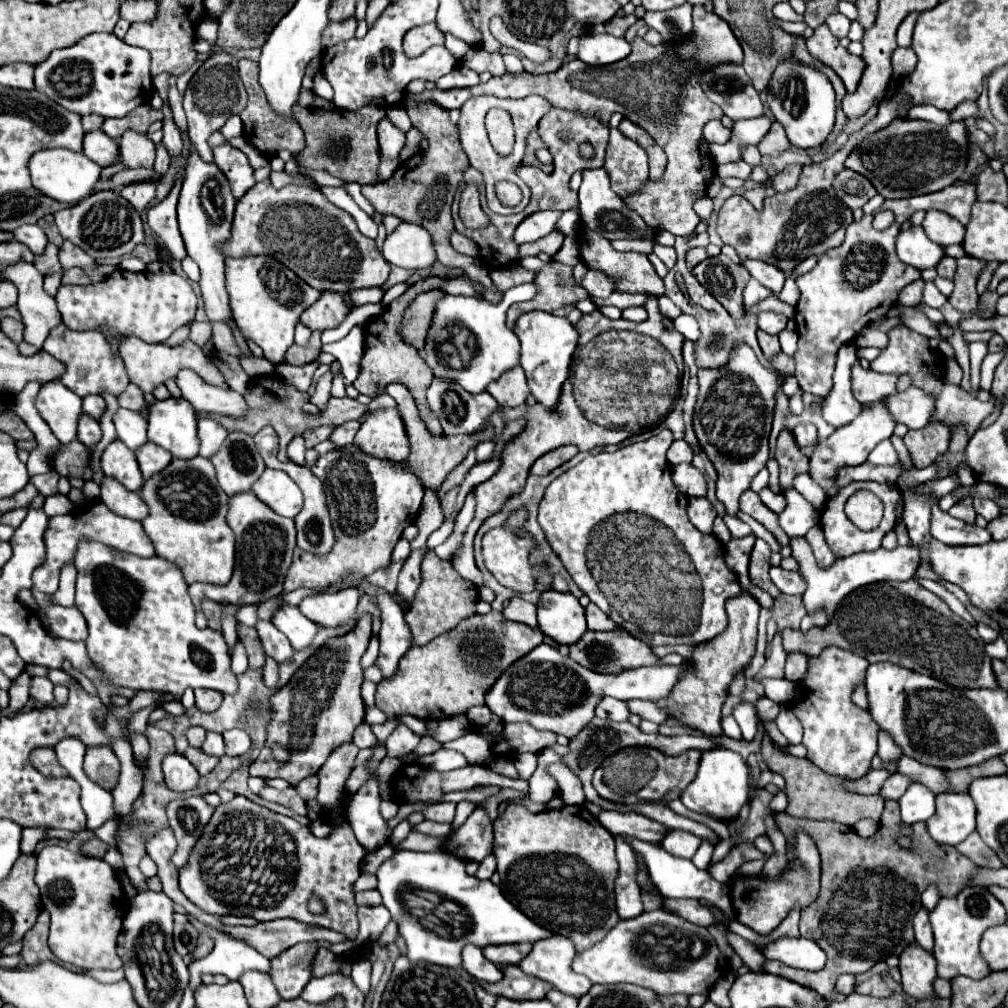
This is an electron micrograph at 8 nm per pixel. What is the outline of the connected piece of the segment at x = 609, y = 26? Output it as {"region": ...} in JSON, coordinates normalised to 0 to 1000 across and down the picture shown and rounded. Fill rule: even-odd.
{"region":[[[629,14],[619,16],[619,18],[609,16],[605,22],[601,22],[601,32],[607,34],[607,36],[613,36],[613,38],[619,38],[621,30],[623,30],[627,24],[631,24],[631,20],[633,20],[633,18],[631,18]]]}

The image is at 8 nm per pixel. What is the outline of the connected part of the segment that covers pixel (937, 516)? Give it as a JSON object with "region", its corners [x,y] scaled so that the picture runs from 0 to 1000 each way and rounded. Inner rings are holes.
{"region":[[[927,496],[927,504],[923,504],[925,514],[923,514],[923,530],[937,538],[937,540],[978,540],[984,536],[982,528],[978,524],[962,522],[958,518],[942,514],[942,510],[937,510],[931,502],[931,496]]]}

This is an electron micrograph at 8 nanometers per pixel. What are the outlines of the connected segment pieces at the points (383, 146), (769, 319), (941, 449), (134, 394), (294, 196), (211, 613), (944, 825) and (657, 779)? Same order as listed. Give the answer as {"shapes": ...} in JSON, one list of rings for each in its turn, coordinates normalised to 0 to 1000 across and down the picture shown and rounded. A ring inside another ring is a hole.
{"shapes":[[[[379,117],[375,123],[375,139],[377,139],[377,149],[379,149],[379,157],[393,157],[401,145],[401,131],[395,129],[387,117]]],[[[754,310],[752,312],[752,325],[762,331],[774,331],[780,325],[782,315],[770,310]]],[[[921,421],[915,427],[903,427],[897,433],[897,440],[905,452],[909,464],[919,464],[929,452],[937,450],[942,440],[942,429],[937,421]]],[[[127,381],[127,383],[125,383],[125,387],[121,389],[121,393],[117,393],[117,401],[119,401],[121,405],[135,407],[135,409],[139,409],[139,407],[145,403],[143,393],[141,393],[141,387],[139,387],[137,383],[133,383],[133,381]]],[[[266,179],[256,181],[234,200],[230,236],[222,242],[224,254],[264,252],[292,268],[313,288],[345,290],[351,286],[381,284],[387,262],[381,258],[371,238],[357,232],[351,216],[331,204],[317,188],[304,185],[284,185],[274,188]]],[[[202,595],[200,597],[200,607],[206,613],[206,623],[218,625],[218,611],[220,611],[220,601],[212,595]]],[[[938,786],[929,790],[929,808],[919,815],[931,837],[948,839],[968,821],[968,800],[962,788]]],[[[629,740],[619,742],[601,752],[588,769],[587,778],[595,791],[615,798],[671,794],[677,784],[688,774],[694,756],[692,744],[681,744],[673,750],[661,750],[651,742]]]]}

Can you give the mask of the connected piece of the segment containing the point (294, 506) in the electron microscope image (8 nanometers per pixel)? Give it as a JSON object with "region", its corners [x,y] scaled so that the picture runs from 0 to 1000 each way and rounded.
{"region":[[[264,464],[262,470],[250,482],[256,496],[268,502],[274,510],[292,514],[300,504],[300,488],[294,478],[280,466]]]}

